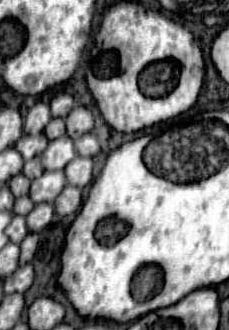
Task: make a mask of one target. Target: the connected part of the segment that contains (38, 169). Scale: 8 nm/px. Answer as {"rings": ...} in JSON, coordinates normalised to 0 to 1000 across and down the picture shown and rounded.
{"rings":[[[148,476],[148,482],[114,488],[96,524],[105,524],[122,542],[157,542],[157,536],[175,536],[175,530],[192,524],[192,512],[183,512],[183,500],[175,500],[175,476]]]}

